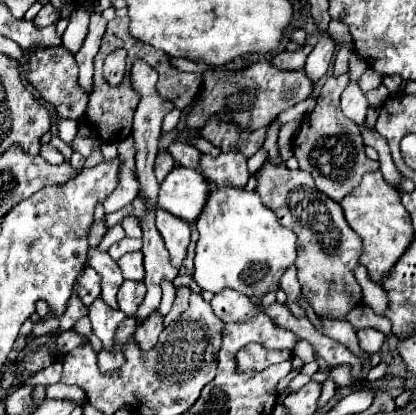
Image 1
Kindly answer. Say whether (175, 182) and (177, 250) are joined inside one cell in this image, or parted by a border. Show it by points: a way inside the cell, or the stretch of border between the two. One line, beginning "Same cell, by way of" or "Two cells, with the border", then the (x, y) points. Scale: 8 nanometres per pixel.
Two cells, with the border (158, 205), (163, 210), (173, 214), (174, 217), (181, 218), (181, 220), (185, 220), (185, 222), (192, 225)

